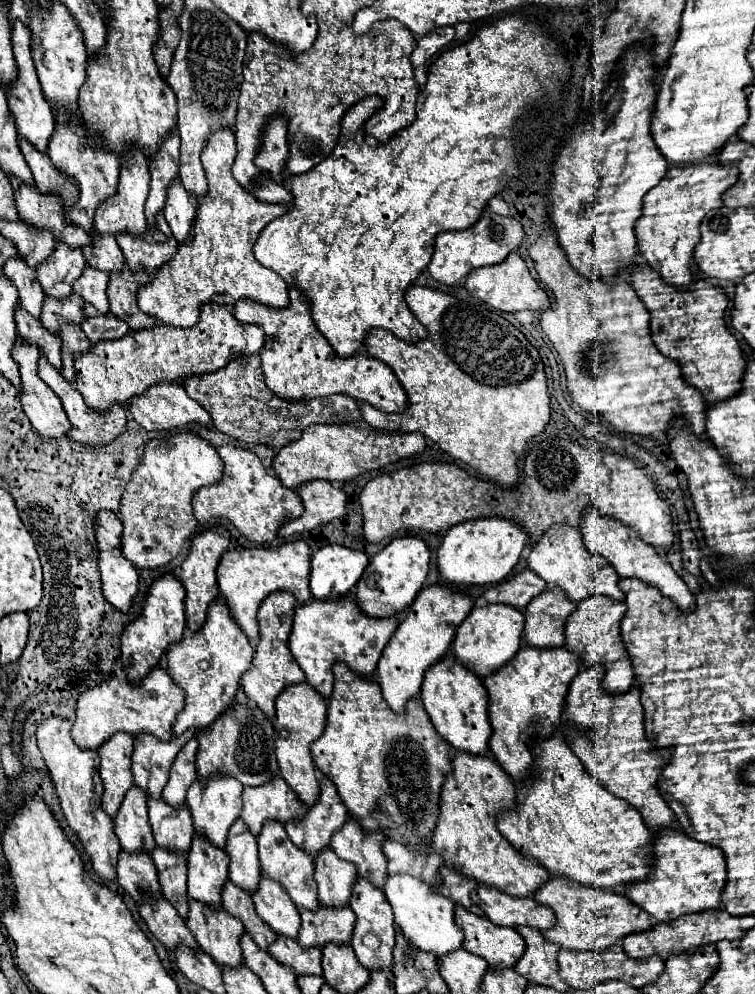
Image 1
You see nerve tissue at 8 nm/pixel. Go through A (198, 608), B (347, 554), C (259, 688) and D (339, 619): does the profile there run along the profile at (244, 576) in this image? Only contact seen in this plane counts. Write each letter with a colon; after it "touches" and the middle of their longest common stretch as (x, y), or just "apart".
A: touches (216, 570)
B: touches (309, 575)
C: touches (261, 603)
D: touches (305, 603)

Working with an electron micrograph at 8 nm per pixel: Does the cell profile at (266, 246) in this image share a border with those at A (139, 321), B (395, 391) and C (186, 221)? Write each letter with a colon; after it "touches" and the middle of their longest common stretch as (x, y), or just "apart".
A: apart
B: touches (317, 327)
C: apart

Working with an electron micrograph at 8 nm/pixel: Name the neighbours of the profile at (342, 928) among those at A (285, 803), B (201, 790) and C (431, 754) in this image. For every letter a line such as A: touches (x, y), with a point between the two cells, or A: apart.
A: apart
B: apart
C: apart

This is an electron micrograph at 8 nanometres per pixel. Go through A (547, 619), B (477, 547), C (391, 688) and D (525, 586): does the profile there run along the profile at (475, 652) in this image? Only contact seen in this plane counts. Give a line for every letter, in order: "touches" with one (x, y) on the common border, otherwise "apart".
A: touches (524, 626)
B: apart
C: touches (458, 626)
D: touches (507, 603)

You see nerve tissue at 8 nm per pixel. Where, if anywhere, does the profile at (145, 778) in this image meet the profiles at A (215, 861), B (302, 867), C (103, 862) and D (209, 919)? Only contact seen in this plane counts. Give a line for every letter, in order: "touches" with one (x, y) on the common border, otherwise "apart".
A: apart
B: apart
C: apart
D: apart

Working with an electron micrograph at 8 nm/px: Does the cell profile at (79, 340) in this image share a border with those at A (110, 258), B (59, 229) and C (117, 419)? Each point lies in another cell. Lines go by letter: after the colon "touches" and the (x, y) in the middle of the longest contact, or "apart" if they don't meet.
A: apart
B: apart
C: touches (65, 378)

